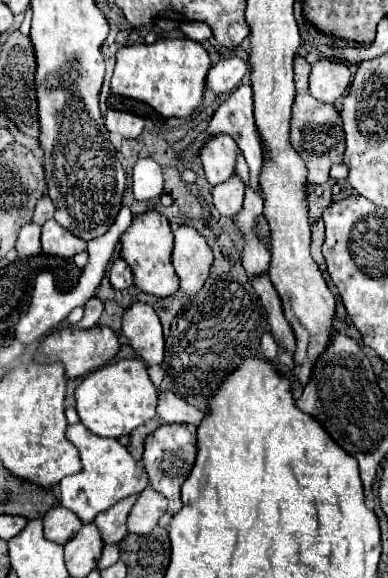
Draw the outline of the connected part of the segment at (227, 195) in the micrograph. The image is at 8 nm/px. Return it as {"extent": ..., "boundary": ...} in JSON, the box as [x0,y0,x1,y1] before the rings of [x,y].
{"extent":[211,174,245,218],"boundary":[[[236,174],[223,184],[211,188],[214,206],[223,216],[229,218],[233,218],[243,208],[243,194],[245,194],[245,184]]]}

